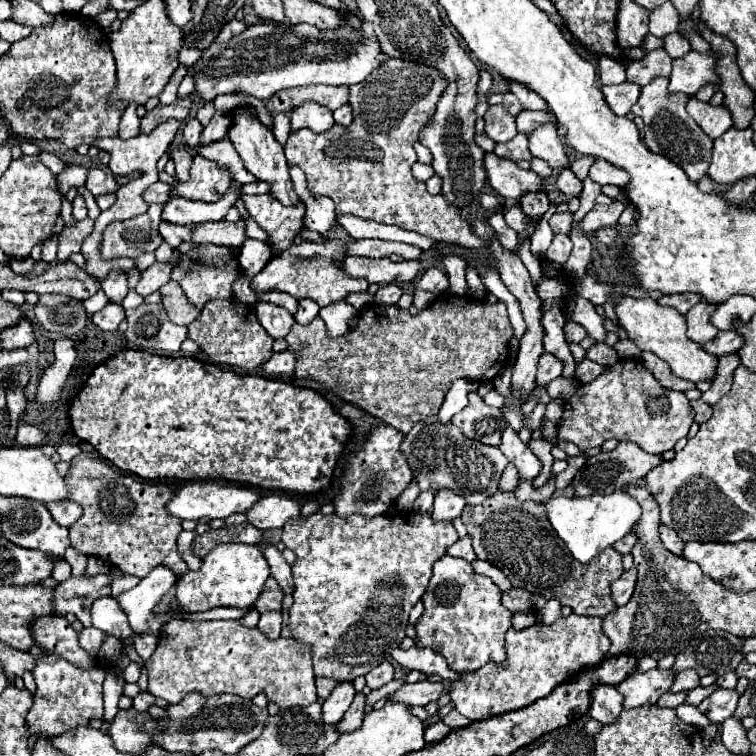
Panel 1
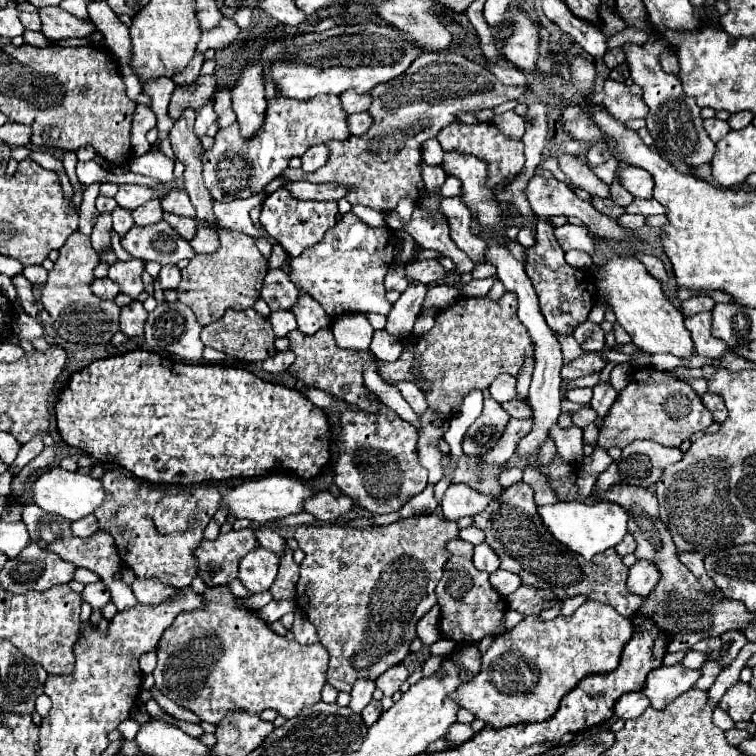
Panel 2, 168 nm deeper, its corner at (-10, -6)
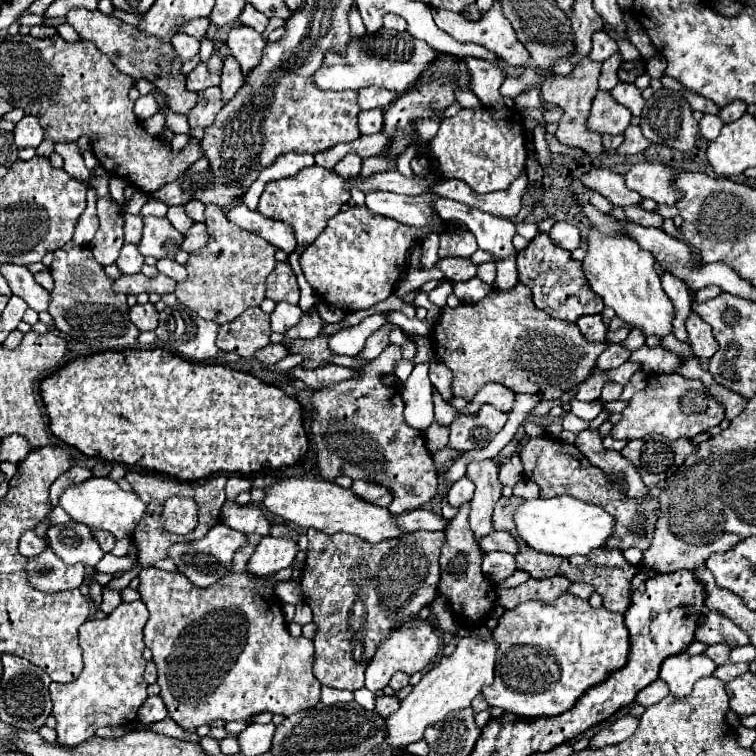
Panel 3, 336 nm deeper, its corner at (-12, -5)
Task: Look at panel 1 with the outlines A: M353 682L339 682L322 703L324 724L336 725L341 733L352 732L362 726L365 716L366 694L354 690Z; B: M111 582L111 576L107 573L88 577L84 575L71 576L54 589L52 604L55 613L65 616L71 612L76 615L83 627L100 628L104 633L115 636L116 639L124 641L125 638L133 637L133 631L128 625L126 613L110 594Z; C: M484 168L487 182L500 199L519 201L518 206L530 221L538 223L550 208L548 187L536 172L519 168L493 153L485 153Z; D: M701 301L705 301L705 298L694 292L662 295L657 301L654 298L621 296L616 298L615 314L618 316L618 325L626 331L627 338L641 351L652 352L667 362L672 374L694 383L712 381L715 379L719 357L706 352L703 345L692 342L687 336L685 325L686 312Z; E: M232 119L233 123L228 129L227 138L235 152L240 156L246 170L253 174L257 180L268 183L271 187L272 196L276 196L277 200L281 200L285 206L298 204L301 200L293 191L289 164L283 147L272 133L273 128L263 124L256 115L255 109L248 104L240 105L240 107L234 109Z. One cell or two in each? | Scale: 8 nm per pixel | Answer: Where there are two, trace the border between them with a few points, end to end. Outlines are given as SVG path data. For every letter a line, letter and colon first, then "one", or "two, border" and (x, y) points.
A: two, border (356, 693), (343, 716), (334, 724)
B: two, border (110, 595), (99, 597), (91, 605), (90, 620), (93, 625)
C: two, border (546, 193), (541, 190), (529, 191), (519, 201)
D: two, border (656, 301), (662, 305), (674, 307), (684, 315)
E: one

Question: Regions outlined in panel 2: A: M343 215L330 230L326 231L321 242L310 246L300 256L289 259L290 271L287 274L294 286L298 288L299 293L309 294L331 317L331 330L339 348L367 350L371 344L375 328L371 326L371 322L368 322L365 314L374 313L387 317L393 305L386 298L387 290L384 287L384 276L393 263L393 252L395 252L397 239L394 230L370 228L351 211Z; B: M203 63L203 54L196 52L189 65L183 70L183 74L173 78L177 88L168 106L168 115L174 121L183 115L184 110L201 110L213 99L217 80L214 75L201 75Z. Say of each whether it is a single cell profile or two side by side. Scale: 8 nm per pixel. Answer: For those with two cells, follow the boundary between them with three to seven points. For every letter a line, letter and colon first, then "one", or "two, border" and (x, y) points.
A: two, border (364, 315), (360, 312), (346, 311), (332, 320)
B: two, border (200, 74), (188, 86), (179, 85), (177, 87)

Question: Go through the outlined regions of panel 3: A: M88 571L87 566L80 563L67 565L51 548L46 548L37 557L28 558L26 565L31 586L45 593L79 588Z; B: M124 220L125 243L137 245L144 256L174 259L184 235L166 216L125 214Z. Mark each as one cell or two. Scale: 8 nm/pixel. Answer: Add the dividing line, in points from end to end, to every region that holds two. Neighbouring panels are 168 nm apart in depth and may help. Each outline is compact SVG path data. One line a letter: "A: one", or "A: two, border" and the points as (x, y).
A: one
B: two, border (141, 216), (142, 234), (137, 245)

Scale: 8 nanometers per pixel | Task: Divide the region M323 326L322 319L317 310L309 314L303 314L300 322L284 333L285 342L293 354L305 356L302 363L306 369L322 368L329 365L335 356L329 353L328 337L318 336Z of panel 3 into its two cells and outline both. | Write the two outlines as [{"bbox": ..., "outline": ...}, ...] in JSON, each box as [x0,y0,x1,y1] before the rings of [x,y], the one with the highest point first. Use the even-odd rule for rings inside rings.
[{"bbox":[283,310,323,343],"outline":[[[317,310],[309,314],[303,314],[300,322],[283,334],[285,342],[289,343],[289,341],[293,339],[314,339],[314,337],[317,337],[318,333],[320,333],[322,326],[323,322]]]},{"bbox":[288,336,335,369],"outline":[[[317,336],[314,339],[293,339],[289,341],[288,347],[293,354],[301,353],[305,356],[302,365],[306,369],[322,368],[324,365],[329,365],[335,356],[333,353],[329,353],[327,336]]]}]

